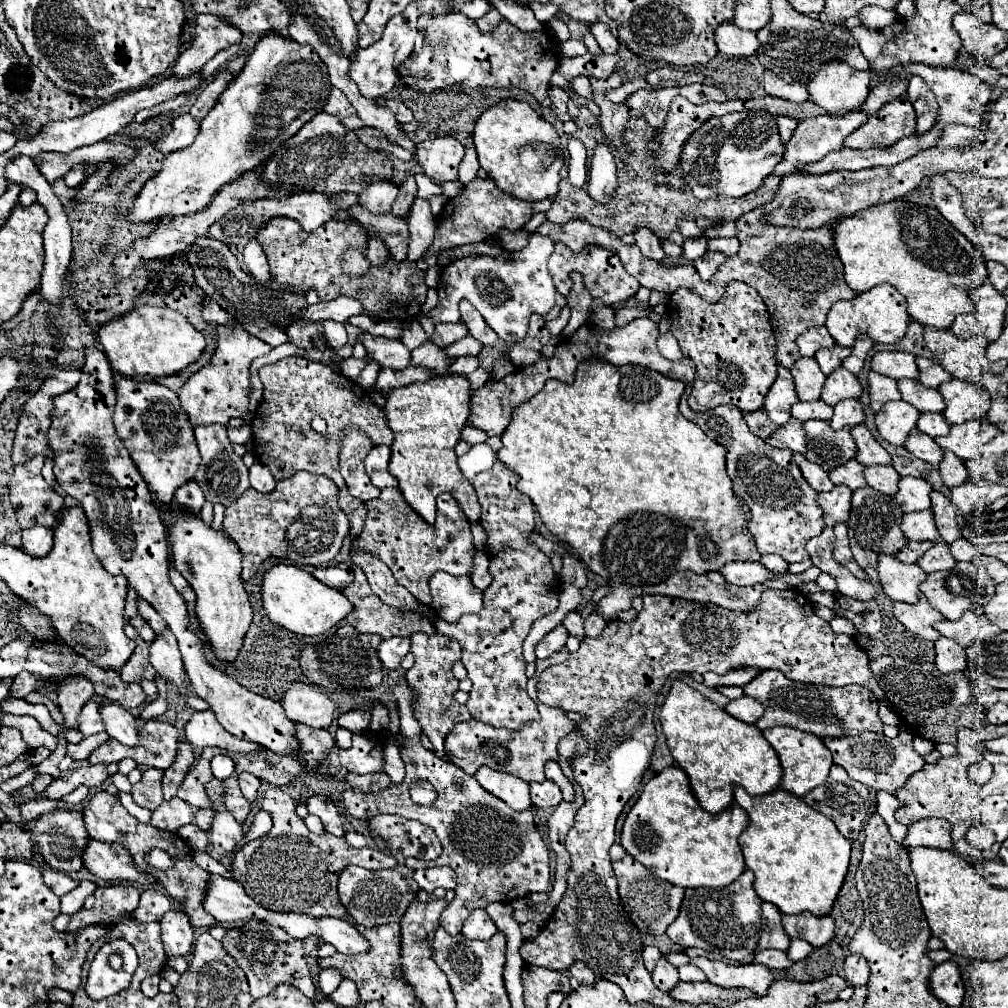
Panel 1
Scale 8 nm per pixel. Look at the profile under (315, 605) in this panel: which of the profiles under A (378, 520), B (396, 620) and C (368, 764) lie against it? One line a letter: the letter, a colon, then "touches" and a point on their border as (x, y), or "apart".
A: apart
B: touches (350, 602)
C: apart

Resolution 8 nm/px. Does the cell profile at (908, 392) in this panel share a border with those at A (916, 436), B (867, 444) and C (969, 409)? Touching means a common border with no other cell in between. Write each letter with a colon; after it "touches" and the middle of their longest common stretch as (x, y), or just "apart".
A: apart
B: apart
C: touches (942, 399)

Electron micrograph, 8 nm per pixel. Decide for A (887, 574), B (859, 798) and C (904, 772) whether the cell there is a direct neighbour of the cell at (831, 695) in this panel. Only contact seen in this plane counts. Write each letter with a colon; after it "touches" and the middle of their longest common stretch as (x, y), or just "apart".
A: apart
B: apart
C: touches (853, 734)

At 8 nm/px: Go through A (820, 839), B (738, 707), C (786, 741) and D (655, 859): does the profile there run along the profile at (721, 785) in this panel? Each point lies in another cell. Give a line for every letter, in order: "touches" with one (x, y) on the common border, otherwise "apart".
A: touches (750, 793)
B: touches (737, 718)
C: touches (776, 754)
D: touches (695, 796)

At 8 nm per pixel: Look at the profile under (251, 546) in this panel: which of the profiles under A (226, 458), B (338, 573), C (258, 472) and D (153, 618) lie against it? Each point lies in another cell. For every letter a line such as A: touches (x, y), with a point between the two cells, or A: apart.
A: touches (238, 497)
B: touches (324, 566)
C: touches (263, 492)
D: apart

